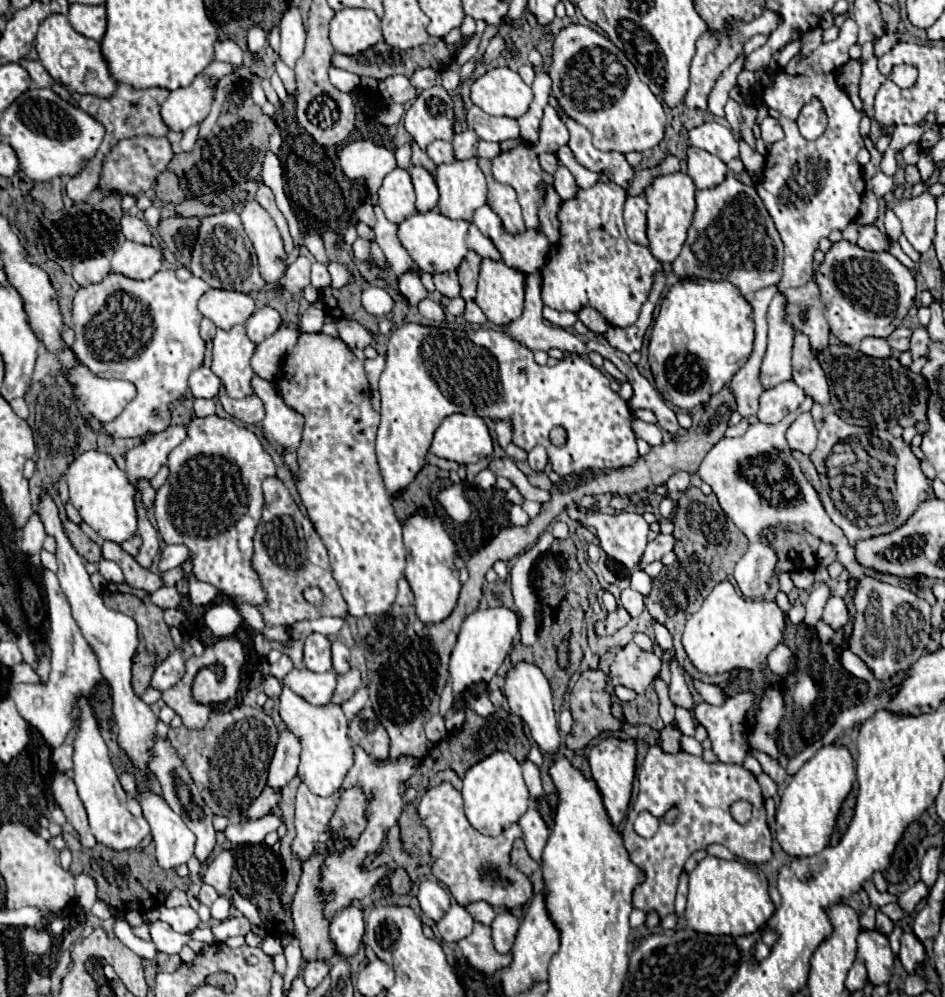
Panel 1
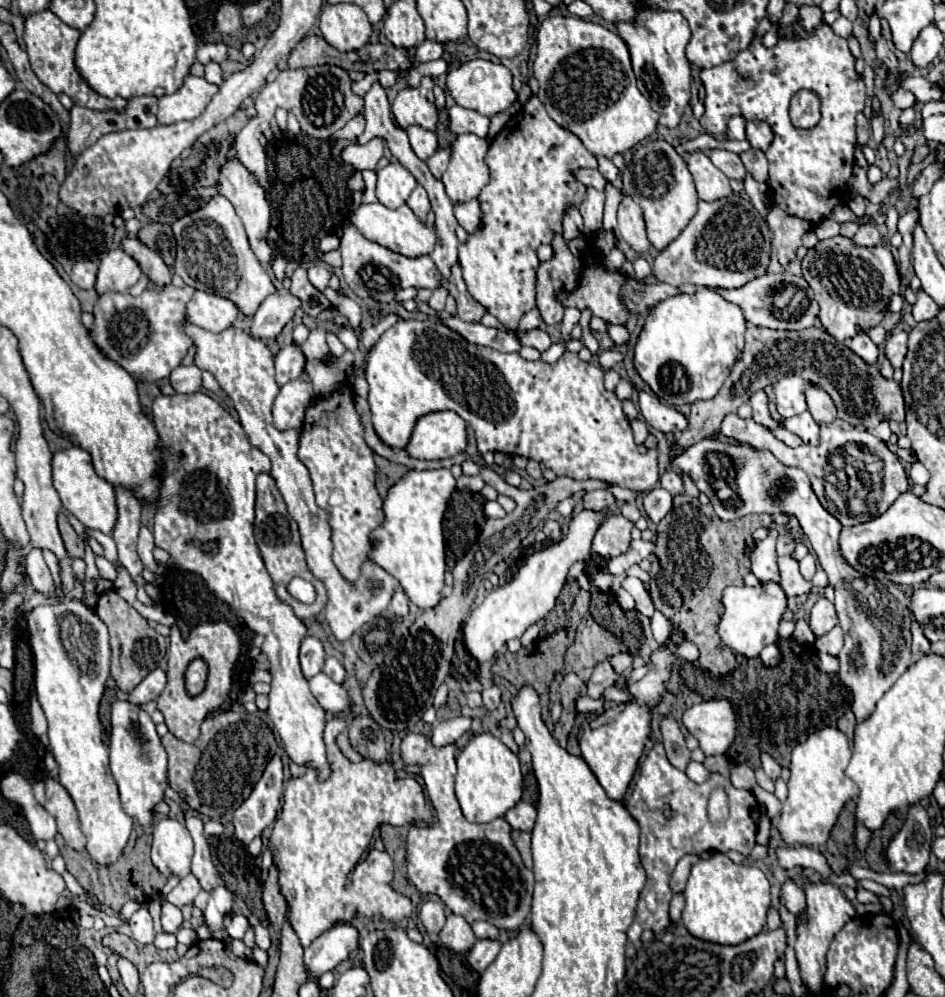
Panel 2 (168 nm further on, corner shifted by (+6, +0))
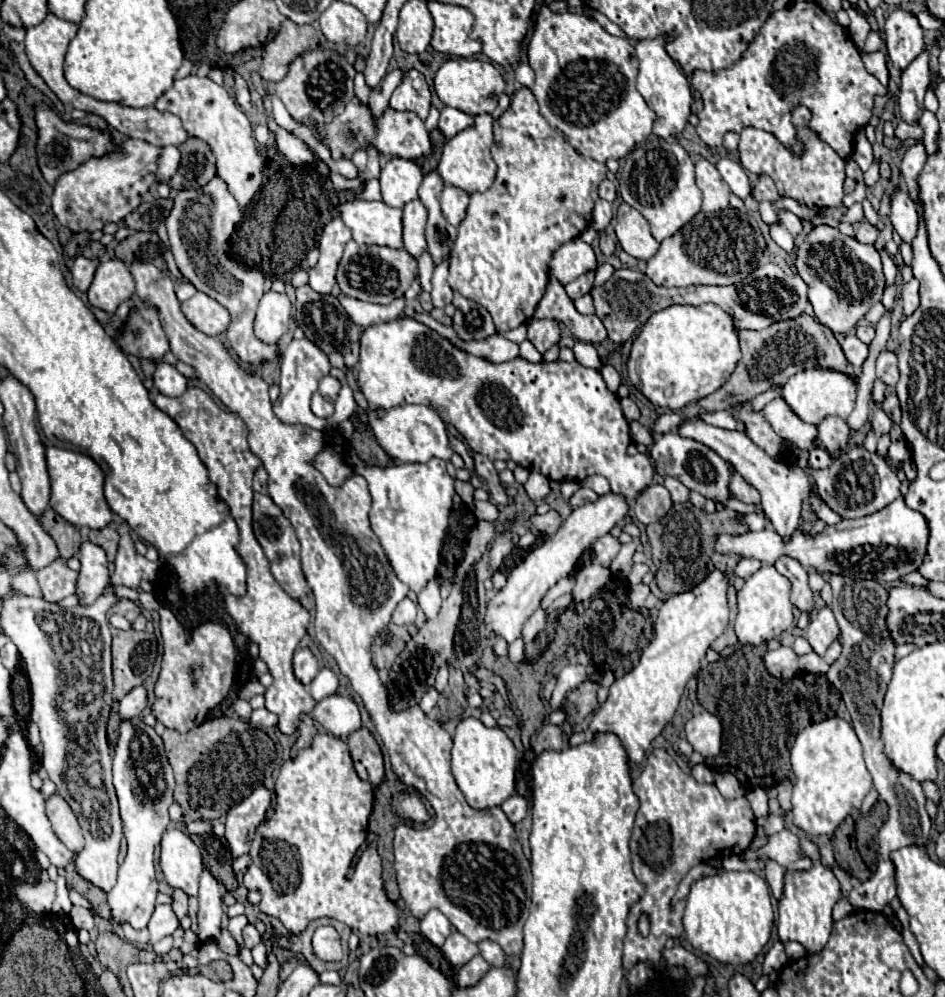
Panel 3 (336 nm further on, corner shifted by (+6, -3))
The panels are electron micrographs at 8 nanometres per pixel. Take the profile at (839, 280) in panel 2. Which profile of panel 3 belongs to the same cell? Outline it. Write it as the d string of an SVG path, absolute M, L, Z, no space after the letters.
M816 226L796 250L794 262L800 278L808 284L808 298L818 322L834 334L848 334L868 314L872 304L882 302L886 278L882 274L880 254L874 246L860 244L856 238L844 236L838 228Z

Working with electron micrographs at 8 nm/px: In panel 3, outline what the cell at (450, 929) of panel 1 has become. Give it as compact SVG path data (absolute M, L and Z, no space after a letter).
M452 930L452 934L446 938L446 942L442 946L442 952L452 966L460 968L478 954L478 946L474 942L470 942L464 934L458 934L458 930Z

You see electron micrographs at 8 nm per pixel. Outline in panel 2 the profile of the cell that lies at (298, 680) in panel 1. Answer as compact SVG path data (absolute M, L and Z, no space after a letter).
M318 673L310 679L310 689L326 713L340 715L352 707L352 699L344 685L334 683L324 673Z

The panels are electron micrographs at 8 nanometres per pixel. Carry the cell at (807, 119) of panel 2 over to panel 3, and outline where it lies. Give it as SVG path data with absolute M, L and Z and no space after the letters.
M797 106L792 111L792 121L798 130L802 130L802 142L806 142L806 152L802 158L792 156L778 140L774 134L758 128L746 128L740 134L740 162L746 170L754 174L768 174L774 178L776 188L782 196L792 196L796 200L802 200L806 204L814 206L826 206L826 208L838 208L842 206L842 184L844 184L844 166L846 162L824 142L820 142L814 134L808 130L808 120L811 120L812 113L805 106Z

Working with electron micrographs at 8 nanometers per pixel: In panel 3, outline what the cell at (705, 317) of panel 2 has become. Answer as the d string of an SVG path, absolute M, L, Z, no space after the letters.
M712 302L702 306L668 306L652 314L632 342L628 376L632 384L656 406L678 410L696 402L726 382L740 362L738 330L732 318Z

